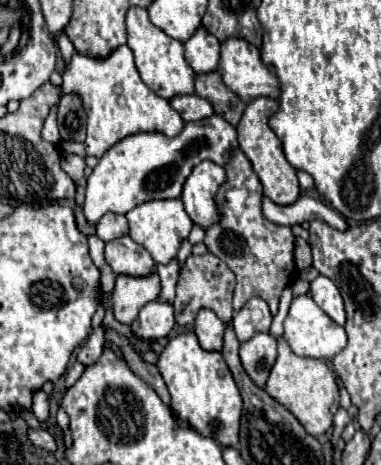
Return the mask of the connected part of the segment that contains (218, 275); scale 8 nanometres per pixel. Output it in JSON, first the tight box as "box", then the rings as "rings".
{"box":[174,253,236,325],"rings":[[[212,253],[190,255],[180,271],[180,277],[178,277],[176,299],[174,299],[176,323],[180,323],[180,325],[194,323],[194,317],[202,307],[212,309],[224,323],[228,323],[232,319],[234,285],[236,285],[236,275],[232,273],[232,269],[228,269],[228,265],[224,265],[224,261],[220,261],[220,257],[216,257]]]}

